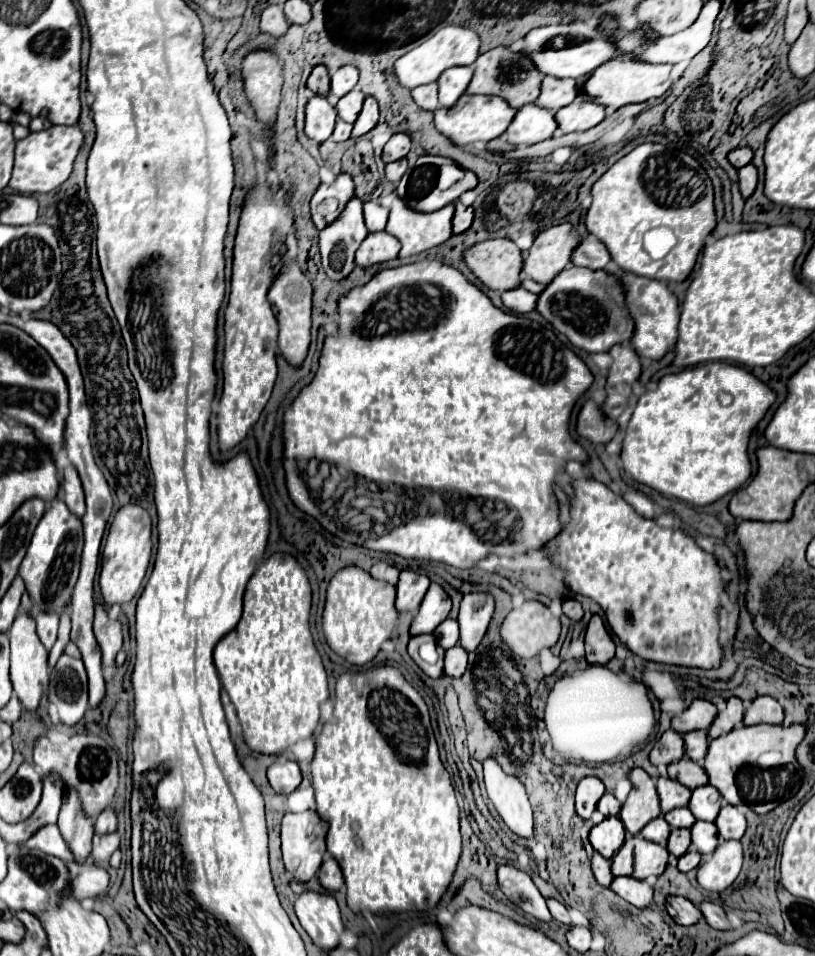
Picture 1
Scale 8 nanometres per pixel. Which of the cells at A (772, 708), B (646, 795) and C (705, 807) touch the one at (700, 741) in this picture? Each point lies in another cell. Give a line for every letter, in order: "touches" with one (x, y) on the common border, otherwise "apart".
A: apart
B: apart
C: apart

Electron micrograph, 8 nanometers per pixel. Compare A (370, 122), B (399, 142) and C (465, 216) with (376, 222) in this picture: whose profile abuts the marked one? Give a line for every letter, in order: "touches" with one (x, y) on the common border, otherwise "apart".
A: apart
B: apart
C: apart

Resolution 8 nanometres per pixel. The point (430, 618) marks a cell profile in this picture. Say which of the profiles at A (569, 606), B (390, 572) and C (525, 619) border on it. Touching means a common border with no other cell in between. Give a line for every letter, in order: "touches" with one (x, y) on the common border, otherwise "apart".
A: apart
B: apart
C: apart

